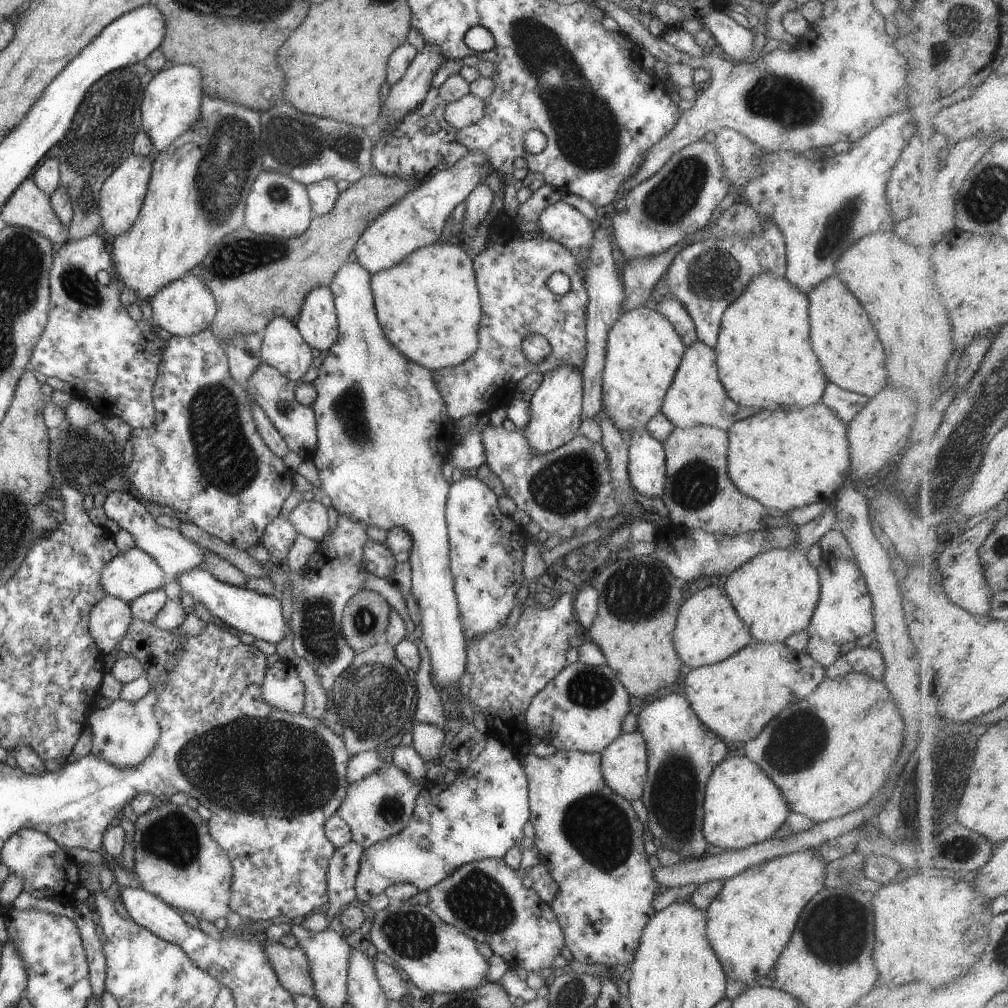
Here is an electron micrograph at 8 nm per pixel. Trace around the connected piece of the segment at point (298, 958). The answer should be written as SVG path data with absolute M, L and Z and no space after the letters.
M266 942L265 954L270 960L271 966L276 972L280 985L290 994L315 997L314 980L311 976L311 969L305 956L304 950L299 946L286 948L281 943Z

